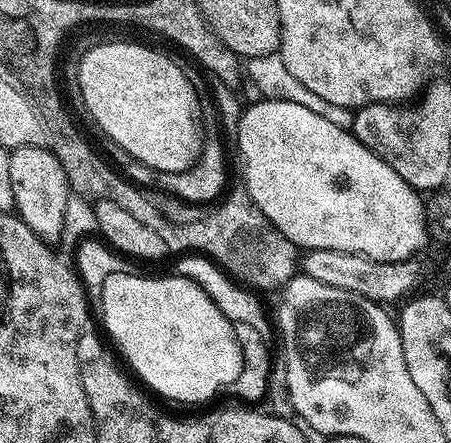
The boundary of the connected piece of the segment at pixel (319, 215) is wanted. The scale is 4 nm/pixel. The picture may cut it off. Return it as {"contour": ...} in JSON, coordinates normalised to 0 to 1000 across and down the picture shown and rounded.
{"contour":[[[588,221],[576,228],[563,239],[541,242],[541,257],[521,300],[525,339],[534,345],[537,361],[543,363],[539,418],[563,460],[583,479],[583,488],[592,488],[592,497],[601,497],[601,506],[610,506],[610,515],[619,515],[619,524],[627,524],[627,533],[636,533],[636,542],[645,542],[652,558],[670,567],[734,560],[752,569],[803,573],[834,591],[896,591],[914,585],[918,580],[914,573],[925,573],[940,560],[942,537],[947,540],[945,458],[936,440],[907,420],[902,406],[894,406],[894,397],[885,397],[885,388],[867,379],[867,370],[854,366],[847,350],[814,336],[767,287],[734,280],[734,271],[716,271],[707,253],[690,253],[690,244],[672,244],[672,235],[654,235],[616,221]]]}

